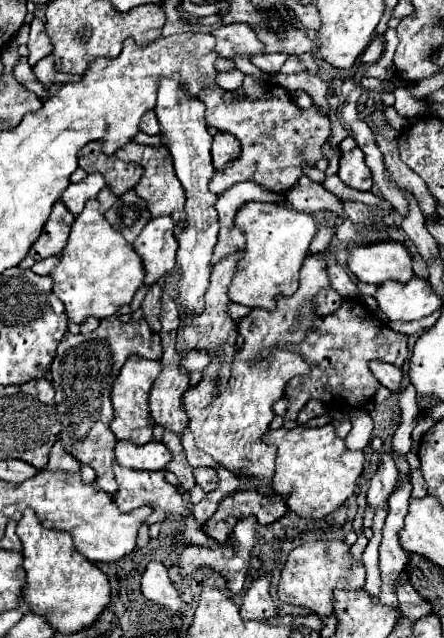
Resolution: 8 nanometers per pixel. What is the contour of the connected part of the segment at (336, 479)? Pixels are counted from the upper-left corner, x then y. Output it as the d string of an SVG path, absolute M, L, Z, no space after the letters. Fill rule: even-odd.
M332 423L318 429L306 429L300 425L294 429L282 427L268 431L264 441L278 447L272 487L276 495L286 499L288 509L298 517L326 517L356 491L358 477L364 469L364 451L350 451L344 439L336 435Z

